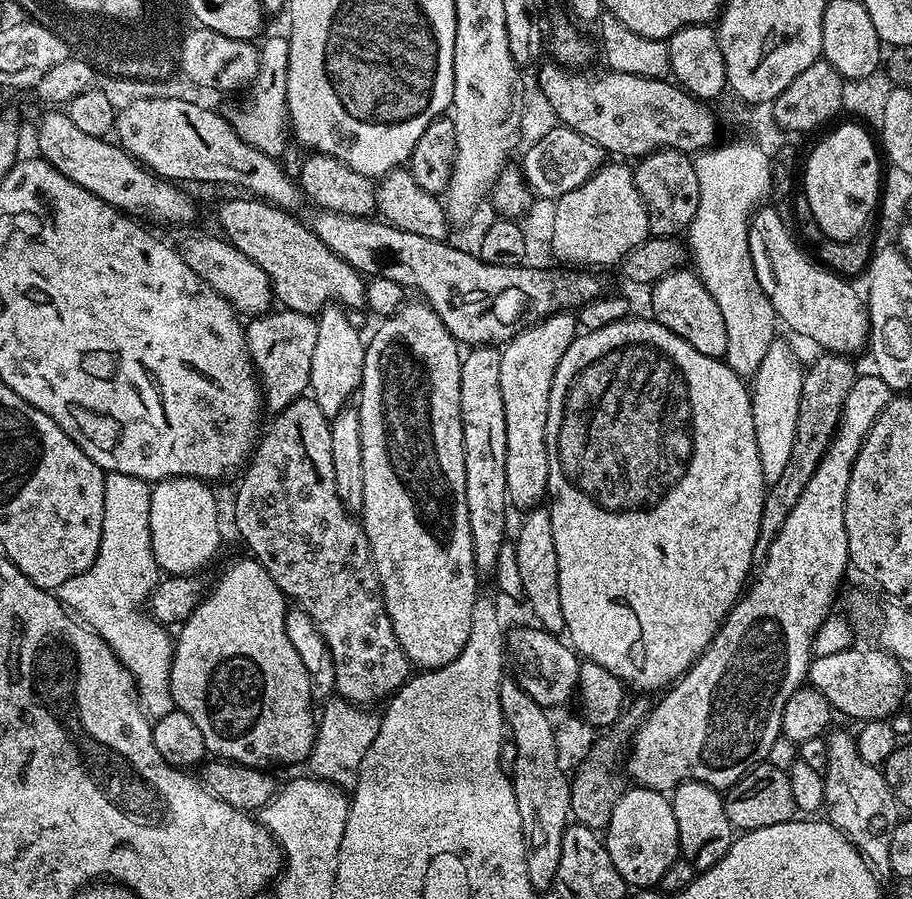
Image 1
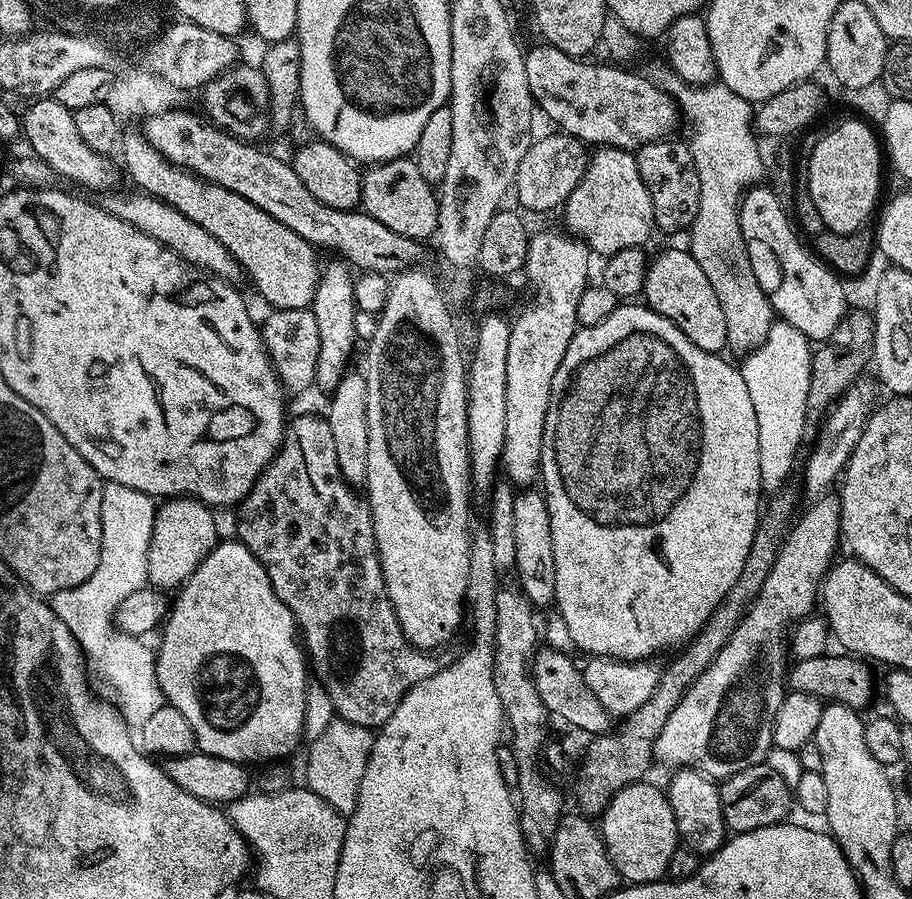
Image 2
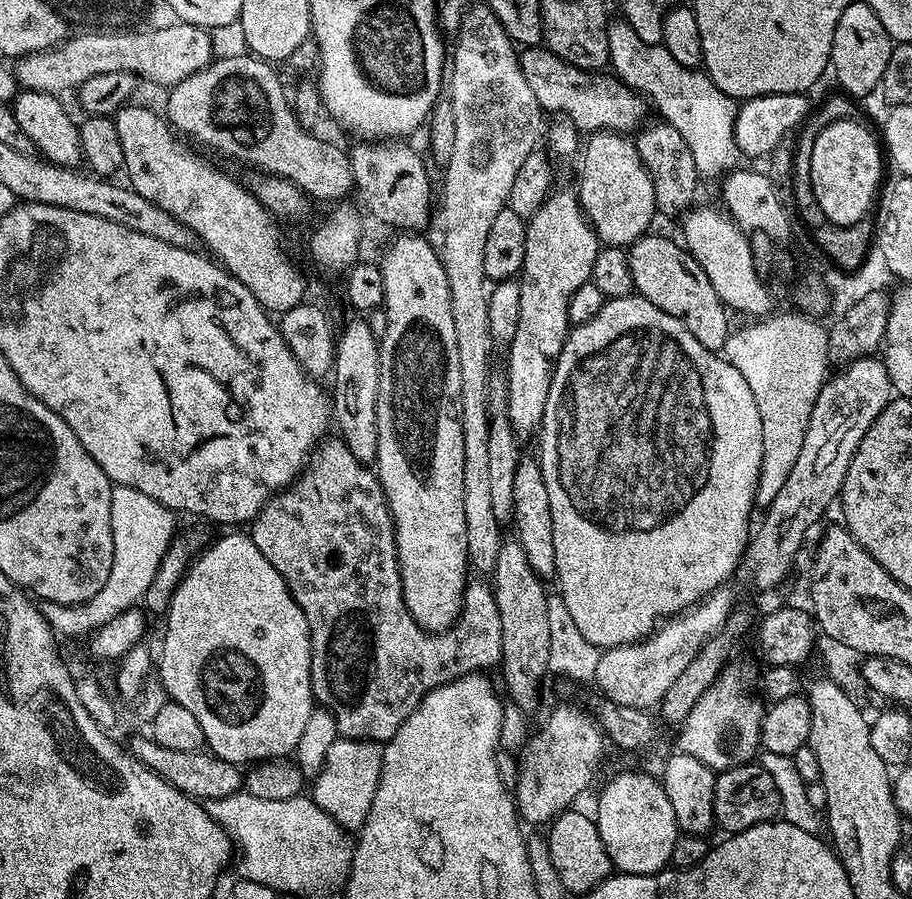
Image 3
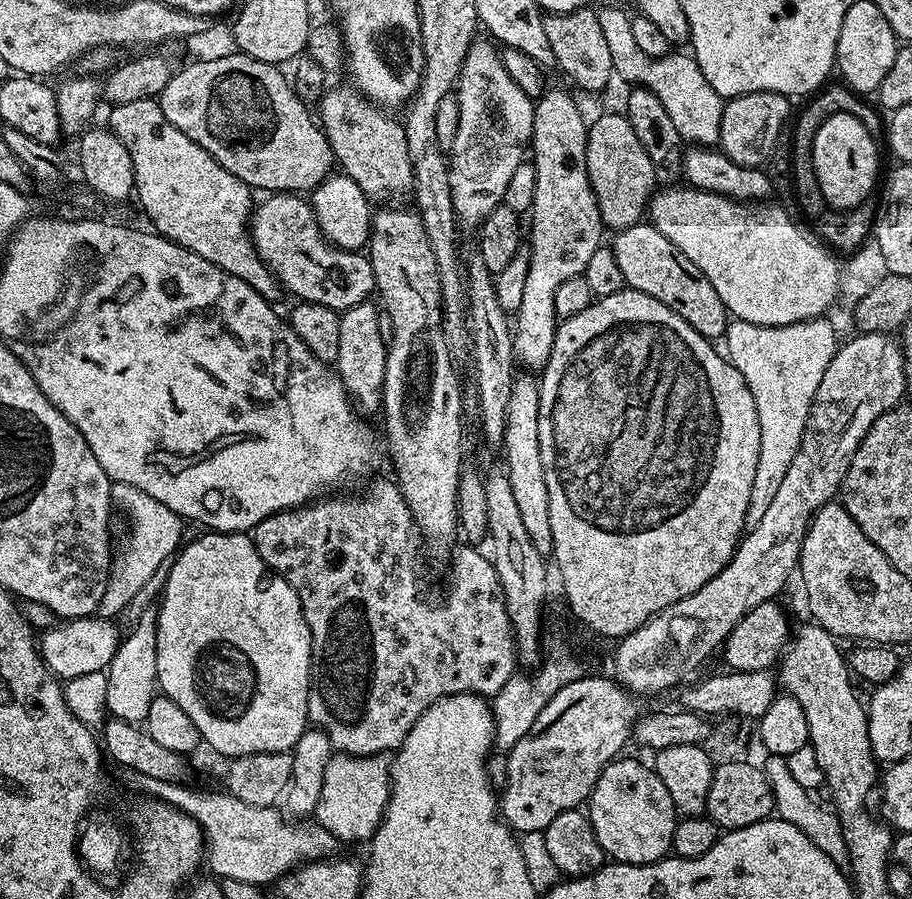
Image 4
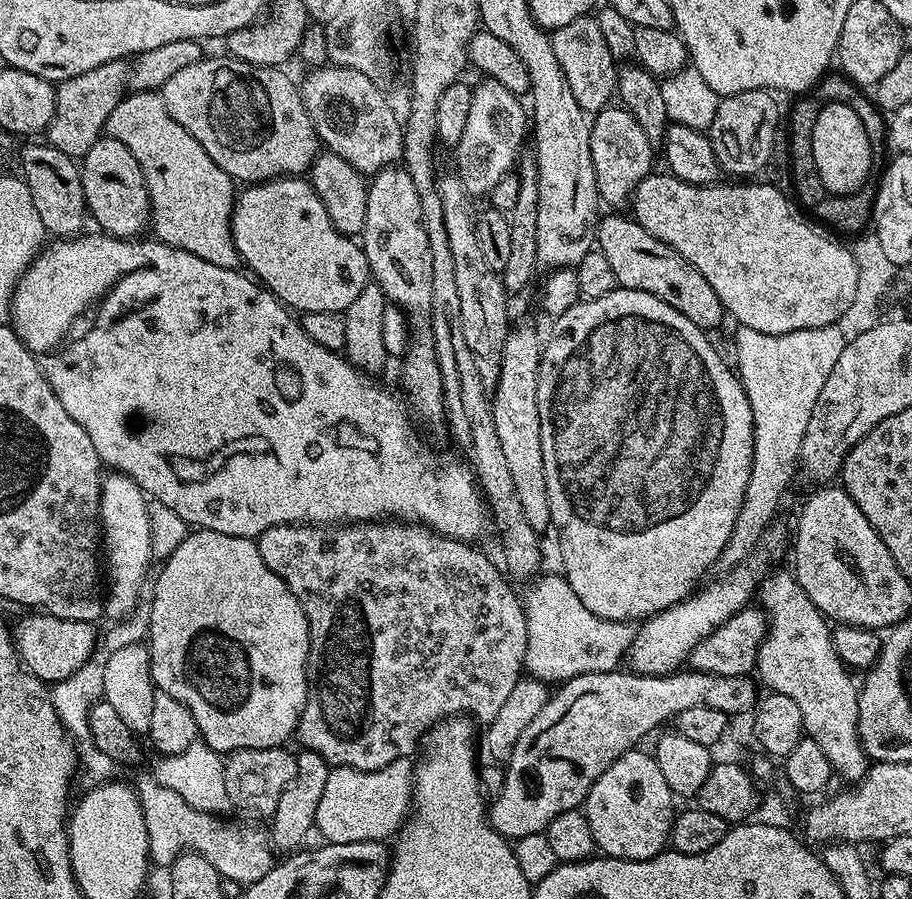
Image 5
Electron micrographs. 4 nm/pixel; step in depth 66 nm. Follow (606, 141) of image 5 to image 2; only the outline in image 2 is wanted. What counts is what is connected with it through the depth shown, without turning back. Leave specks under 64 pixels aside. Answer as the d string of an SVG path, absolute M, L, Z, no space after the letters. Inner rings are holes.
M597 147L588 157L588 169L585 170L584 177L564 201L563 212L563 227L568 230L580 228L579 239L583 240L595 255L597 252L600 258L613 256L618 250L647 245L648 235L654 232L654 206L642 182L642 174L638 174L635 155L627 148Z

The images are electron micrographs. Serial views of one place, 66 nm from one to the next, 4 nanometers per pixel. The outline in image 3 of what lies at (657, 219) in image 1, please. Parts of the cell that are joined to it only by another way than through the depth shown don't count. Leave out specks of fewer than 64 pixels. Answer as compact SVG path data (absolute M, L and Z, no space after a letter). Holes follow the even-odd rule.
M663 118L655 119L649 119L635 133L638 158L642 158L650 176L650 182L654 186L657 213L661 217L676 215L679 217L693 207L692 199L696 196L696 187L702 183L702 177L694 166L694 154L690 154L690 146L686 146L682 134L678 134L678 130L674 130L674 126L667 124Z

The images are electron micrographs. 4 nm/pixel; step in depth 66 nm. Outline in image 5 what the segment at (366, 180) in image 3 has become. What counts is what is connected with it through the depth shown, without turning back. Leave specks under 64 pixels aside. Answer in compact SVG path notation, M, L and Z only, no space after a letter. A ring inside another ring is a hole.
M333 66L313 68L307 75L304 81L299 81L300 96L310 114L317 141L327 151L346 158L346 162L362 174L375 174L401 163L404 155L402 120L388 105L379 83L356 69Z

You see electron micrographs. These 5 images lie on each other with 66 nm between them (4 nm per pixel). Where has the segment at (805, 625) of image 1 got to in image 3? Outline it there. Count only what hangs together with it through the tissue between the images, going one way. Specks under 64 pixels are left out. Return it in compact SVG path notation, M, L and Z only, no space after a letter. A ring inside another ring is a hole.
M736 662L729 663L706 690L706 694L702 694L698 702L694 702L694 706L688 711L688 717L679 725L679 751L693 756L697 765L704 767L705 764L708 768L716 768L715 770L749 763L762 748L766 711L765 705L760 705L761 697L752 696L751 688L747 674Z

